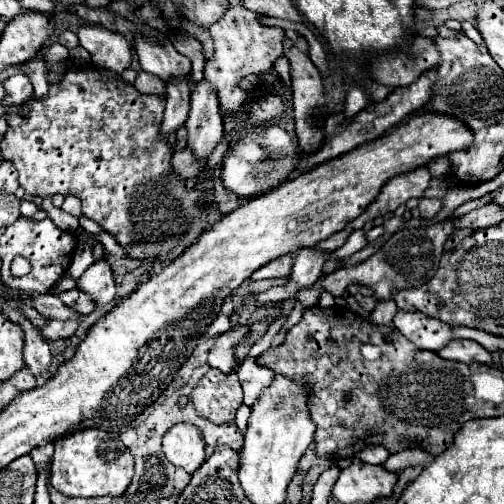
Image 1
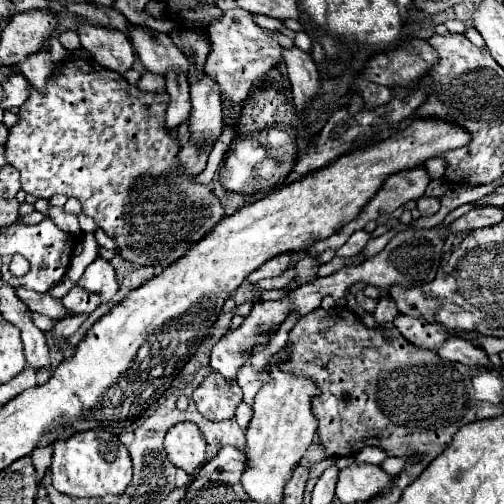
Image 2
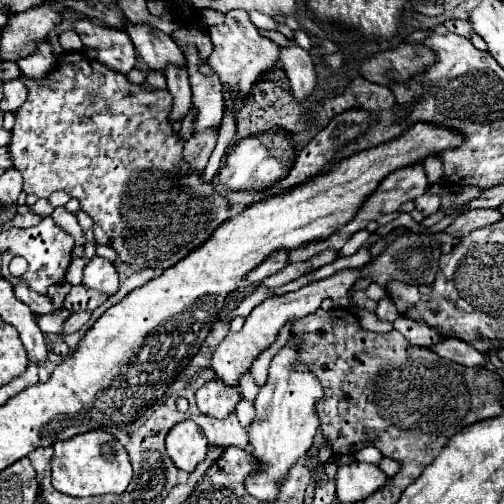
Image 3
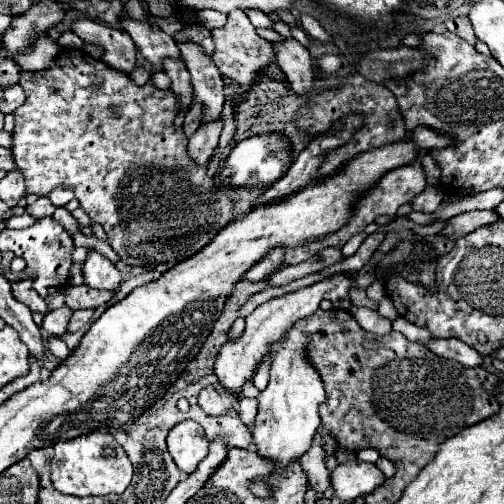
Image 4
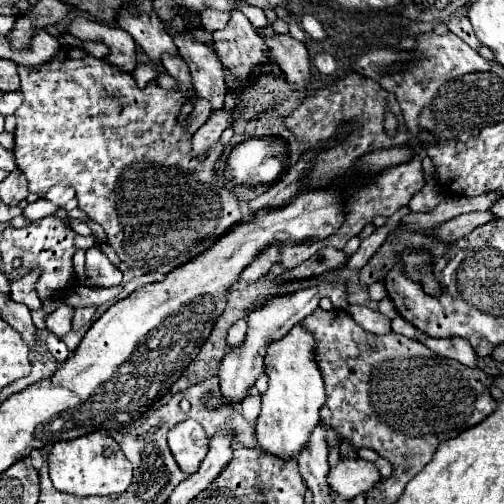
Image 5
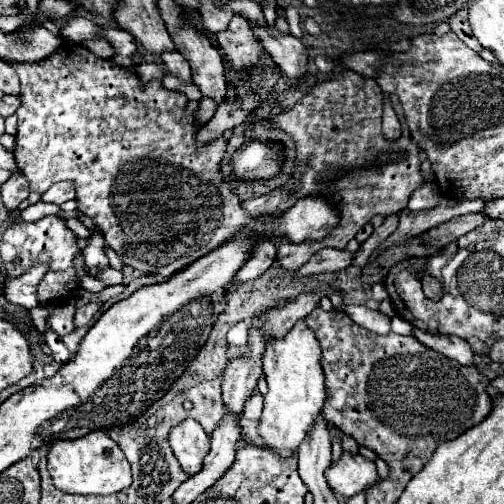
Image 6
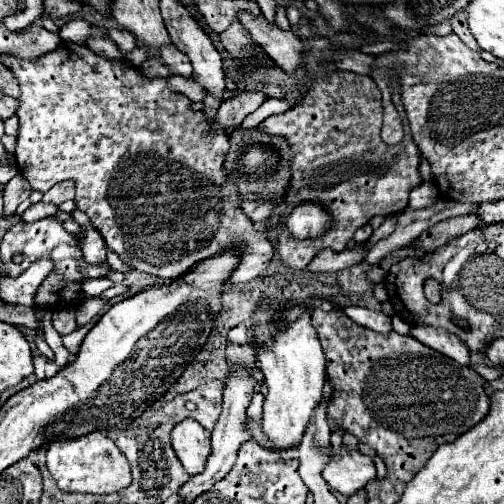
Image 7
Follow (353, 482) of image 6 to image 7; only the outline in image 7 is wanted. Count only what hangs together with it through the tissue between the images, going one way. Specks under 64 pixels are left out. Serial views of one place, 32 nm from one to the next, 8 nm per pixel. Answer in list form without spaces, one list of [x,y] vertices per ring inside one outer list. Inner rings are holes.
[[[330,448],[330,460],[324,466],[322,476],[332,490],[352,496],[376,478],[376,468],[372,458],[356,448],[342,448],[340,452],[332,452]]]

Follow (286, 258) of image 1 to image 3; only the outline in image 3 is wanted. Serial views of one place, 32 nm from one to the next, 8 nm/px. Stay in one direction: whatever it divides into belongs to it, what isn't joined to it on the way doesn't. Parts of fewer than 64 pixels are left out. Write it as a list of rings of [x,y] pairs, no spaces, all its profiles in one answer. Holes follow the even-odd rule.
[[[276,250],[274,254],[270,254],[260,266],[256,266],[254,270],[248,272],[248,282],[260,282],[272,274],[276,274],[278,270],[282,270],[286,266],[286,252],[284,250]]]

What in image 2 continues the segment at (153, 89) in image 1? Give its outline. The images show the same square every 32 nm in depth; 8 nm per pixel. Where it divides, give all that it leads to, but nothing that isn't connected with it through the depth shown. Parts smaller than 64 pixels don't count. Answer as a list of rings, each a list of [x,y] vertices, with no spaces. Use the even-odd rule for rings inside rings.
[[[144,72],[142,80],[138,82],[138,88],[140,90],[148,90],[148,92],[160,92],[164,90],[166,85],[166,80],[164,76],[160,74],[152,74],[152,72]]]

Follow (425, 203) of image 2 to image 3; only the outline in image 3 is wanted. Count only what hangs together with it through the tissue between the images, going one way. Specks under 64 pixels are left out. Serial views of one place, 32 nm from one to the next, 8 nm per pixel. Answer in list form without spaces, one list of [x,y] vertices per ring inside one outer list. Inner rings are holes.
[[[424,192],[422,196],[416,198],[414,204],[416,204],[416,210],[420,210],[424,216],[430,216],[430,214],[434,214],[440,208],[440,196]]]

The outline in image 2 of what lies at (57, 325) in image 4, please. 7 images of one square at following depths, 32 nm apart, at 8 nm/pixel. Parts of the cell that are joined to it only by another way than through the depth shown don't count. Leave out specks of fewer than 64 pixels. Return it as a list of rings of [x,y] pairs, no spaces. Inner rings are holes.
[[[30,312],[30,314],[32,314],[34,324],[36,324],[36,326],[38,326],[42,332],[50,332],[50,330],[56,326],[56,320],[48,318],[48,316],[36,314],[36,312]]]

